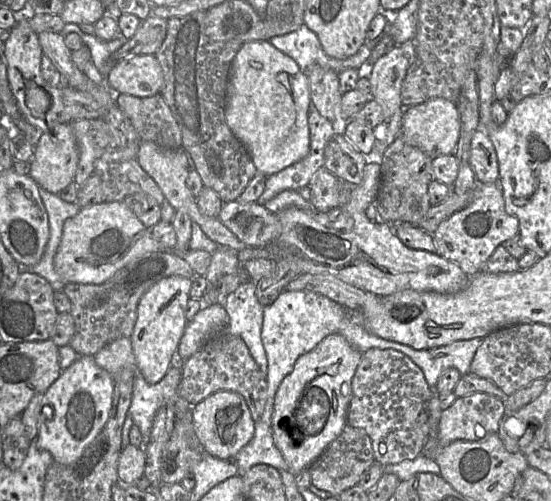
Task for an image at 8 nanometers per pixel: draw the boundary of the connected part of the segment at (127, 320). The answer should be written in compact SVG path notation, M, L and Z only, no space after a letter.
M157 251L132 259L101 284L66 283L62 292L71 303L70 314L75 323L75 333L68 346L80 356L94 356L111 341L130 338L141 296L154 283L171 275L192 278L195 273L187 261L174 251Z

